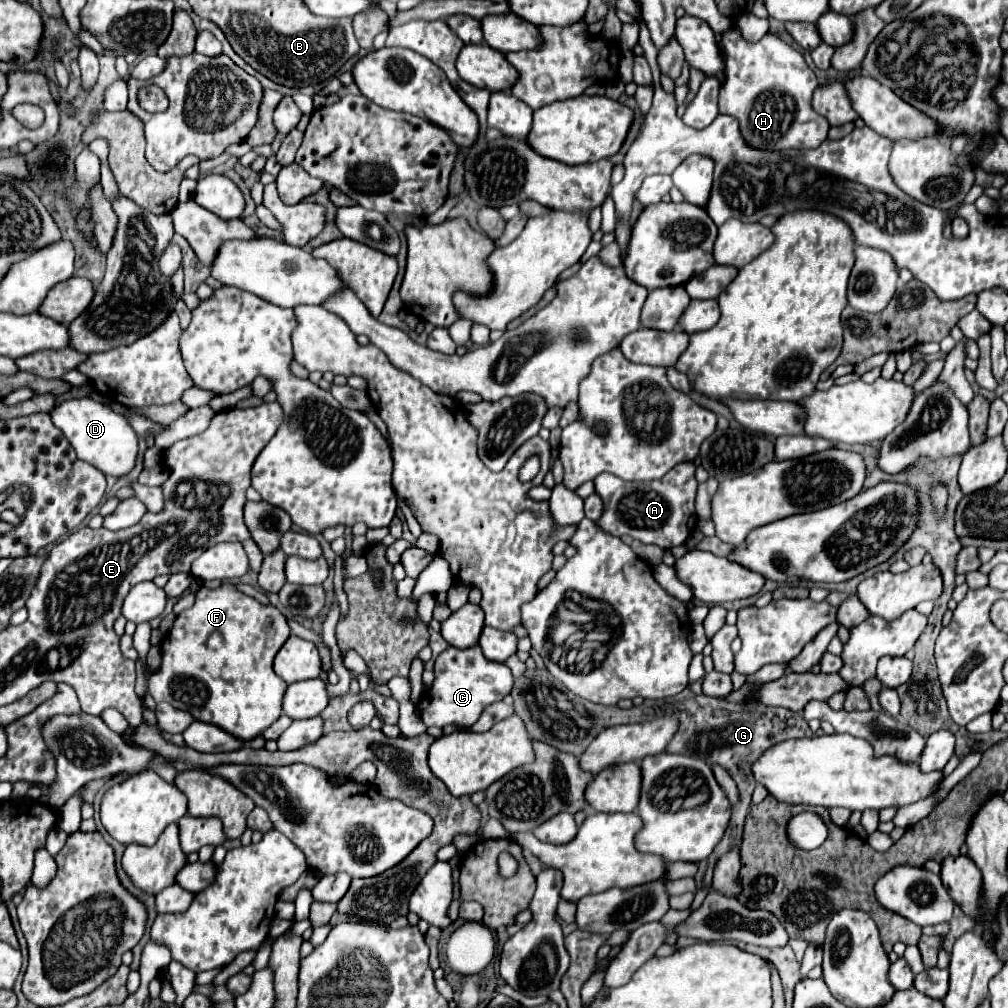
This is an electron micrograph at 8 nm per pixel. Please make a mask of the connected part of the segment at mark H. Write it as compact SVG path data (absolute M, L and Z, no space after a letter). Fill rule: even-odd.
M731 25L721 35L721 43L727 55L727 75L719 89L719 113L739 119L741 133L749 145L761 149L815 149L827 139L831 125L809 105L811 93L815 91L815 73L807 67L797 49L781 41L775 33L765 33L759 41L751 43L741 35L737 25Z

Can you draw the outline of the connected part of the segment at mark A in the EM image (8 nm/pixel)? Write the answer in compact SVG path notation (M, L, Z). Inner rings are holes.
M679 463L661 481L631 483L611 473L603 473L599 475L599 479L595 479L595 491L605 505L603 517L597 521L597 525L611 535L629 535L633 539L639 539L641 543L653 543L669 549L675 545L683 545L697 525L697 481L693 463Z

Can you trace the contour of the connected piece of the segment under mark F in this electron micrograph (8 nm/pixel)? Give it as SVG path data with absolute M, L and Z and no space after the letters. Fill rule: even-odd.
M223 583L217 589L201 587L195 595L193 607L177 615L171 631L161 641L161 667L149 677L149 693L157 703L169 703L177 709L189 711L197 721L213 723L231 735L249 741L275 723L283 713L281 701L287 683L275 675L273 659L289 637L291 629L285 615L271 603L259 603L241 593L233 583Z

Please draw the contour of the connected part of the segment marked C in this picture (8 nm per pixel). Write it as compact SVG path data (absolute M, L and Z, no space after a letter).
M479 645L469 649L447 647L435 659L435 681L431 691L427 691L429 703L427 707L419 707L419 715L427 727L445 727L451 723L471 727L481 717L485 707L501 701L511 693L513 683L515 679L511 669L505 663L485 659Z

